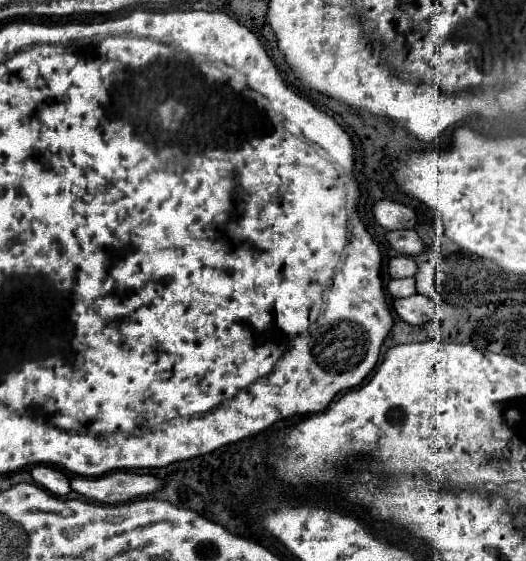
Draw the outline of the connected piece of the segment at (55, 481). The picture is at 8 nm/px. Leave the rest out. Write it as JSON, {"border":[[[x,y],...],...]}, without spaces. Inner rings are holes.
{"border":[[[35,465],[31,469],[31,475],[33,475],[33,479],[37,483],[41,483],[47,491],[51,491],[55,495],[65,497],[71,491],[71,485],[69,485],[71,479],[59,467],[53,467],[53,465]]]}

